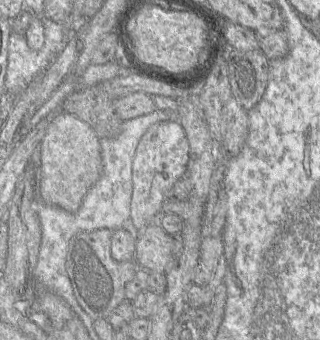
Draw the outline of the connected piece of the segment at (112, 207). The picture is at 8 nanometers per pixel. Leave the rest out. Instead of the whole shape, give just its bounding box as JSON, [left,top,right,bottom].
[33,109,177,312]

